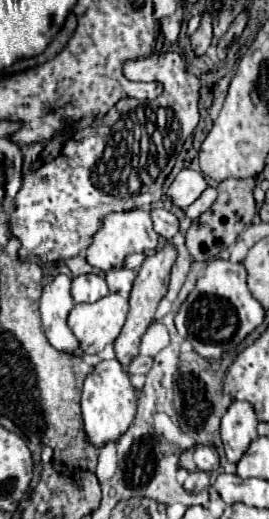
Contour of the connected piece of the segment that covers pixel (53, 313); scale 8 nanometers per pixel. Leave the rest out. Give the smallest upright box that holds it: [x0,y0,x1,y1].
[41,274,83,356]

